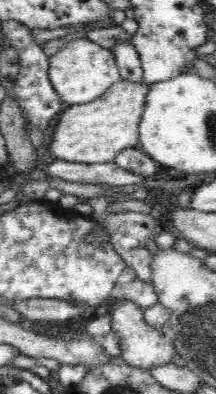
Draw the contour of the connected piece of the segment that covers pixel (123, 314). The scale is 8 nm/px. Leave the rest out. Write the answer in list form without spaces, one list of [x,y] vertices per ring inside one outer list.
[[[111,299],[107,306],[112,316],[112,330],[120,337],[119,345],[122,352],[119,357],[128,365],[148,369],[157,365],[174,364],[172,357],[178,353],[175,350],[173,338],[170,334],[163,336],[162,329],[146,324],[143,312],[136,303],[126,299]]]

